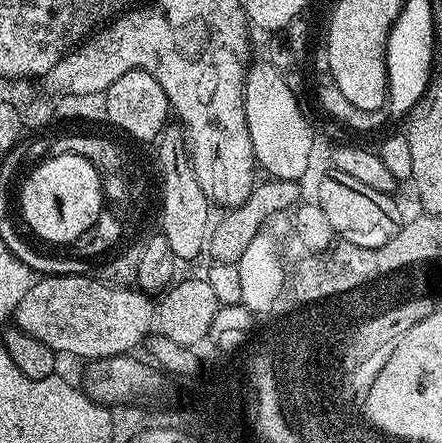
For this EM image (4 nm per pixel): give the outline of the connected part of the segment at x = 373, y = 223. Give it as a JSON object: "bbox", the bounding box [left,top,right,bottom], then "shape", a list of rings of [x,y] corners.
{"bbox":[317,170,405,249],"shape":[[[338,170],[320,181],[317,196],[319,208],[323,210],[325,217],[329,217],[329,225],[336,236],[353,245],[364,246],[365,249],[377,249],[378,246],[392,241],[403,226],[405,215],[399,212],[399,207],[393,200],[391,195],[381,193],[377,189],[369,189],[369,185],[349,177],[349,173],[341,173]]]}

